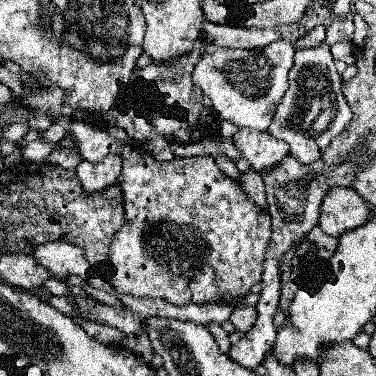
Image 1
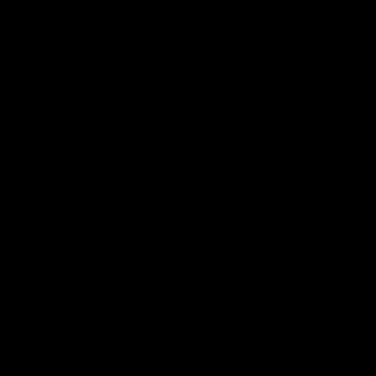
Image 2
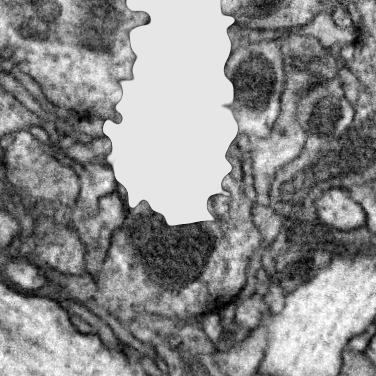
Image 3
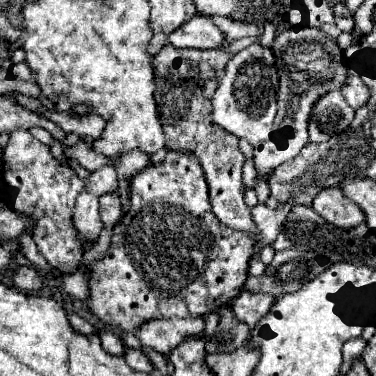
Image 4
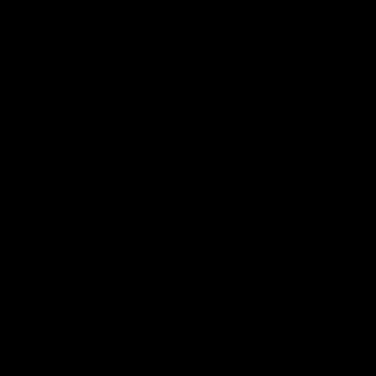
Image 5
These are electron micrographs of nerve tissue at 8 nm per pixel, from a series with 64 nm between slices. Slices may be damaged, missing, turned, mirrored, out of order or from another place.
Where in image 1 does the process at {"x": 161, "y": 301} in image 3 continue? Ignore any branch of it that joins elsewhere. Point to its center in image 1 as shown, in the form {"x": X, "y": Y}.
{"x": 191, "y": 235}

